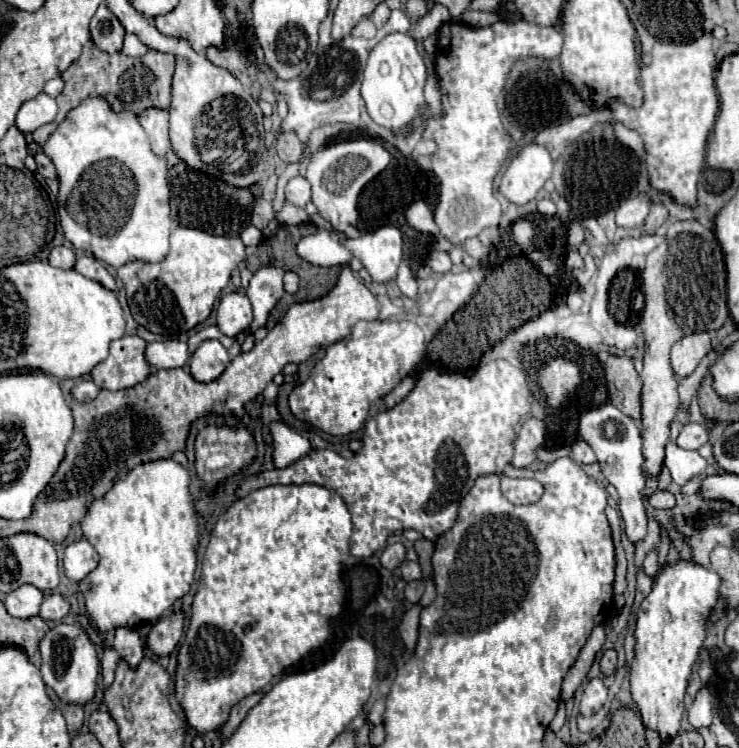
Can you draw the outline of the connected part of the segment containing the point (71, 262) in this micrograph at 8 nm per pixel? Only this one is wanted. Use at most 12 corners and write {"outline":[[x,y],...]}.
{"outline":[[57,246],[49,254],[49,264],[71,270],[77,260],[75,252]]}

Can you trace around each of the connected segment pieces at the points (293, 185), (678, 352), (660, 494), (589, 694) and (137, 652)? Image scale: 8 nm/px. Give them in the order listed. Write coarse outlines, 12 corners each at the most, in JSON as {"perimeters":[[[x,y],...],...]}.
{"perimeters":[[[295,176],[285,186],[287,202],[305,208],[311,200],[309,182]],[[695,332],[671,348],[671,368],[689,376],[709,350],[711,336]],[[655,490],[649,504],[655,508],[673,508],[675,496],[667,490]],[[593,678],[583,692],[583,716],[599,712],[607,702],[607,686]],[[117,628],[113,648],[137,668],[143,644],[137,630]]]}

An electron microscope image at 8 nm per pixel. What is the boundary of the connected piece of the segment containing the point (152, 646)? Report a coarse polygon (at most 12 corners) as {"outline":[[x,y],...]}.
{"outline":[[183,612],[163,616],[151,626],[145,644],[163,658],[183,634]]}

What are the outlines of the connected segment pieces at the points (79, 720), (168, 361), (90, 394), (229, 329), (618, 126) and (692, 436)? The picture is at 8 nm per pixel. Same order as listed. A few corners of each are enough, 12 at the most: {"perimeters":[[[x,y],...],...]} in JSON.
{"perimeters":[[[49,690],[47,696],[61,710],[67,730],[79,732],[83,726],[83,708],[61,704],[57,694]],[[154,341],[147,348],[153,368],[181,368],[187,341]],[[81,380],[73,388],[77,400],[93,400],[99,386],[93,380]],[[245,292],[221,296],[217,326],[235,338],[253,320]],[[621,122],[613,124],[615,136],[641,156],[641,136]],[[713,422],[685,424],[675,444],[697,450],[709,442]]]}

